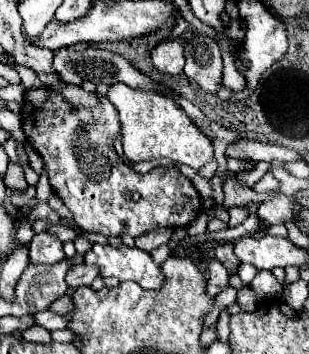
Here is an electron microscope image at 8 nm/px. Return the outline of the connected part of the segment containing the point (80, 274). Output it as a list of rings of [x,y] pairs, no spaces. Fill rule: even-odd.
[[[75,264],[71,266],[71,270],[67,272],[67,284],[71,288],[79,288],[79,286],[91,286],[91,282],[97,278],[97,270],[95,266],[87,266],[87,264]]]

